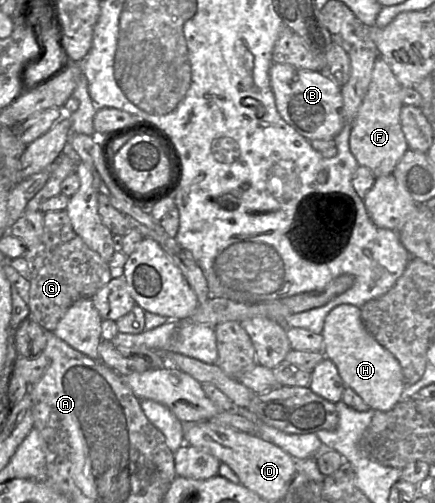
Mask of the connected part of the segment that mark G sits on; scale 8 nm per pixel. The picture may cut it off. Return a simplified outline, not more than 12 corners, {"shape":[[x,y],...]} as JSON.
{"shape":[[65,210],[27,248],[30,317],[53,332],[111,279]]}

